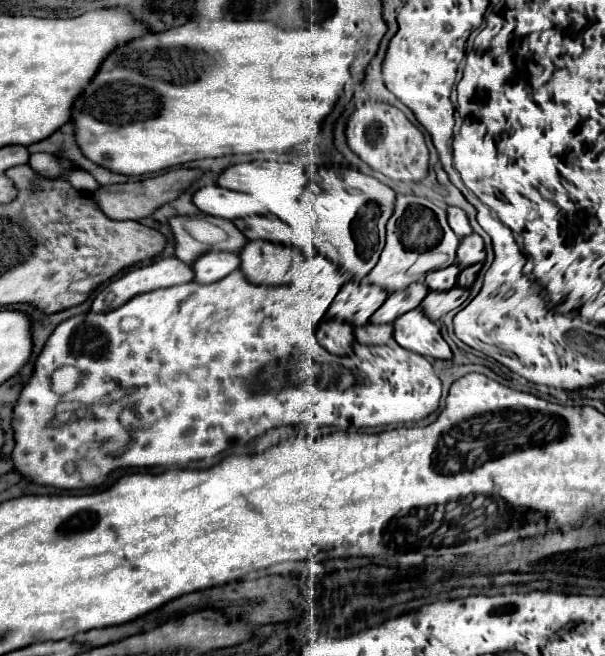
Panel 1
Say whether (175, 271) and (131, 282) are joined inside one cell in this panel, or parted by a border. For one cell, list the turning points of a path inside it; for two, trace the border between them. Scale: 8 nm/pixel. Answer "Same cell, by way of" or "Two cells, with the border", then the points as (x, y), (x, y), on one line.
Same cell, by way of (136, 276)

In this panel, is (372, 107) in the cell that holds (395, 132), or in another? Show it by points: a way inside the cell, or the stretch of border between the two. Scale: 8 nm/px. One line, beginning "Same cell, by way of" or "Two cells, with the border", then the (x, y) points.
Same cell, by way of (384, 119)

